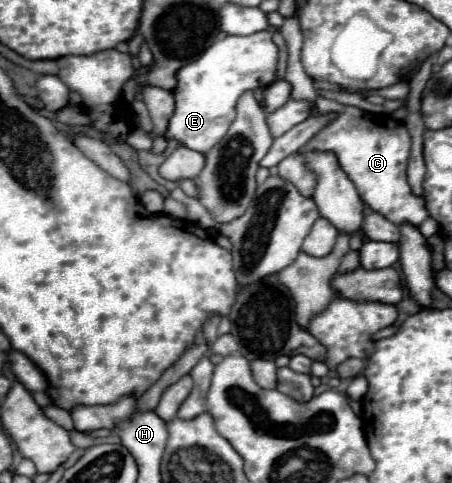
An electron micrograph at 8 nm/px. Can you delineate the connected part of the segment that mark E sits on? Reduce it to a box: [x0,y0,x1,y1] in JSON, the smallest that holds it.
[162,30,278,154]

